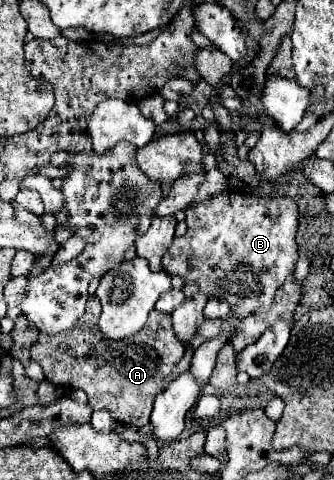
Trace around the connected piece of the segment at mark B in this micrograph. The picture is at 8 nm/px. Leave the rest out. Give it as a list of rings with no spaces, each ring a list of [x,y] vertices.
[[[225,190],[219,196],[211,196],[185,208],[187,232],[185,236],[175,238],[165,252],[163,270],[167,274],[177,274],[183,280],[197,282],[207,298],[225,300],[229,306],[241,306],[241,312],[255,312],[273,302],[277,288],[283,286],[285,278],[295,268],[297,216],[297,204],[291,198],[261,198],[247,192]]]

